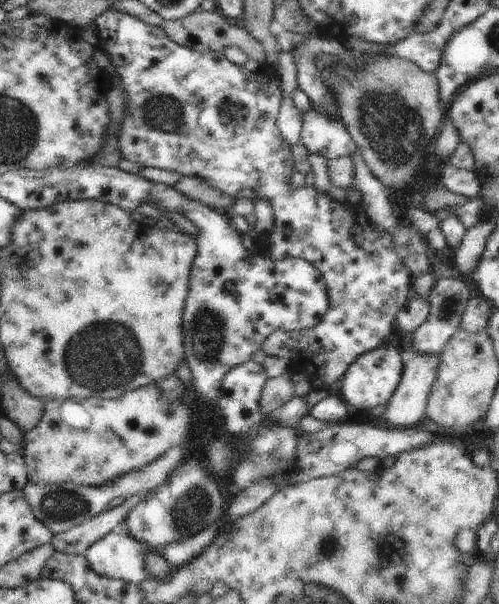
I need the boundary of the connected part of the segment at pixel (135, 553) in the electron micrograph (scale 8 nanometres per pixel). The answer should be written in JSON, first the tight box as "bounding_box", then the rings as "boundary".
{"bounding_box":[84,529,148,583],"boundary":[[[114,529],[85,550],[84,558],[99,576],[141,583],[148,576],[145,570],[143,543]]]}

